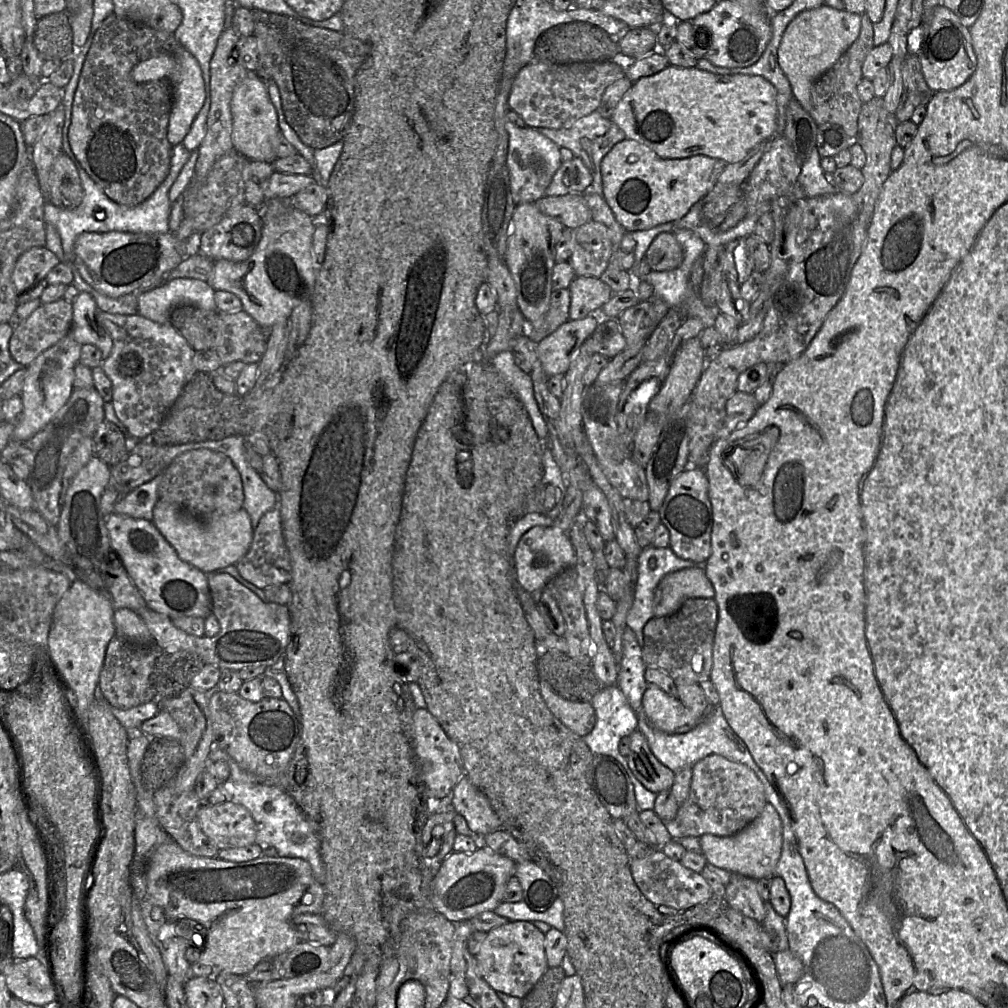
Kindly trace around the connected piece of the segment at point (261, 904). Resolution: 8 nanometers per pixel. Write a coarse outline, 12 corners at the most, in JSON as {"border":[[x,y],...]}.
{"border":[[128,738],[147,899],[190,964],[246,975],[301,942],[324,886],[300,858],[196,857],[160,827]]}

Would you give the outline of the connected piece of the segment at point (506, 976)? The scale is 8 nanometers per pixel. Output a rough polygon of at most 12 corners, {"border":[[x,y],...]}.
{"border":[[528,921],[487,932],[475,958],[495,991],[520,999],[548,968]]}

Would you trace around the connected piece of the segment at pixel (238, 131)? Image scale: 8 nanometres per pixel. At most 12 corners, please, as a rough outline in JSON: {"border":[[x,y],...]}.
{"border":[[249,73],[231,101],[234,150],[272,162],[280,132],[267,83]]}

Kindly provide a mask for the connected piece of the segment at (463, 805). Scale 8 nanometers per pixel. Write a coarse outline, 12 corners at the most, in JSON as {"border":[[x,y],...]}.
{"border":[[466,776],[450,799],[479,836],[501,829],[488,798]]}

